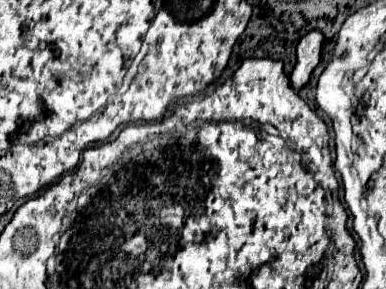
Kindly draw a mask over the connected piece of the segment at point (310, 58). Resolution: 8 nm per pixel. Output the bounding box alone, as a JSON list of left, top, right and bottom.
[290,29,326,89]

